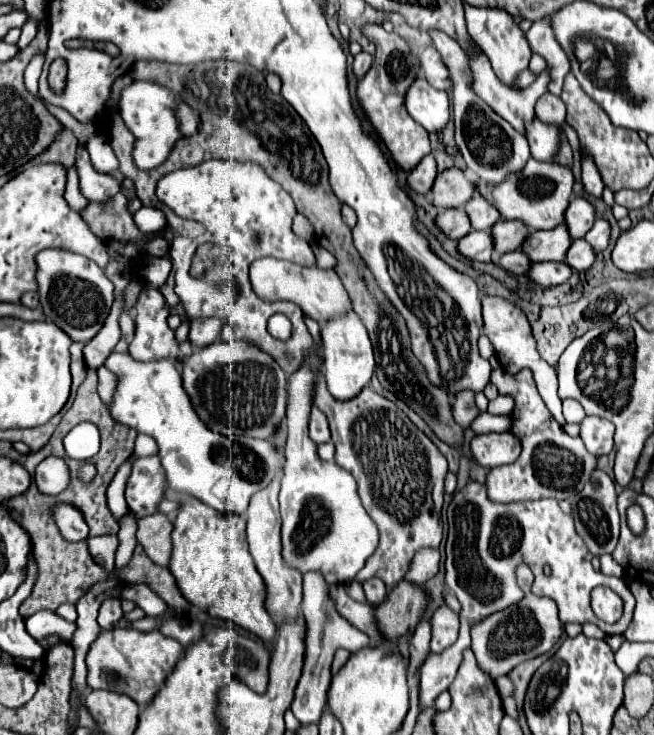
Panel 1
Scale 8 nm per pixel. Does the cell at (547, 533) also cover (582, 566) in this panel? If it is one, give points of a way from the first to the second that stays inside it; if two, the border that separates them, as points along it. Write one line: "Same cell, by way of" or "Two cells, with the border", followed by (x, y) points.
Same cell, by way of (553, 536), (555, 545), (564, 557)

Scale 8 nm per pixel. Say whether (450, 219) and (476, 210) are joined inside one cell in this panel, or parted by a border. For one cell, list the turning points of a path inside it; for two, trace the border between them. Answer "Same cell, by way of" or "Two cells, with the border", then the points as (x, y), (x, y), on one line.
Two cells, with the border (464, 208), (464, 211), (466, 212), (468, 219), (470, 220), (471, 230)

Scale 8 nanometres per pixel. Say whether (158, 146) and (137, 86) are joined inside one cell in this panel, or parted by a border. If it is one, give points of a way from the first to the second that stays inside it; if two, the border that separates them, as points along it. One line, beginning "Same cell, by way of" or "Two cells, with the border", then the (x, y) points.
Same cell, by way of (145, 116)

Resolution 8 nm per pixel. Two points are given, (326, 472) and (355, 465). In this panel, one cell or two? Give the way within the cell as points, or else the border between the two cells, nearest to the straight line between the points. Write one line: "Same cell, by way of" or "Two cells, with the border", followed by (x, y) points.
Two cells, with the border (335, 462), (354, 477), (359, 500), (379, 531)

